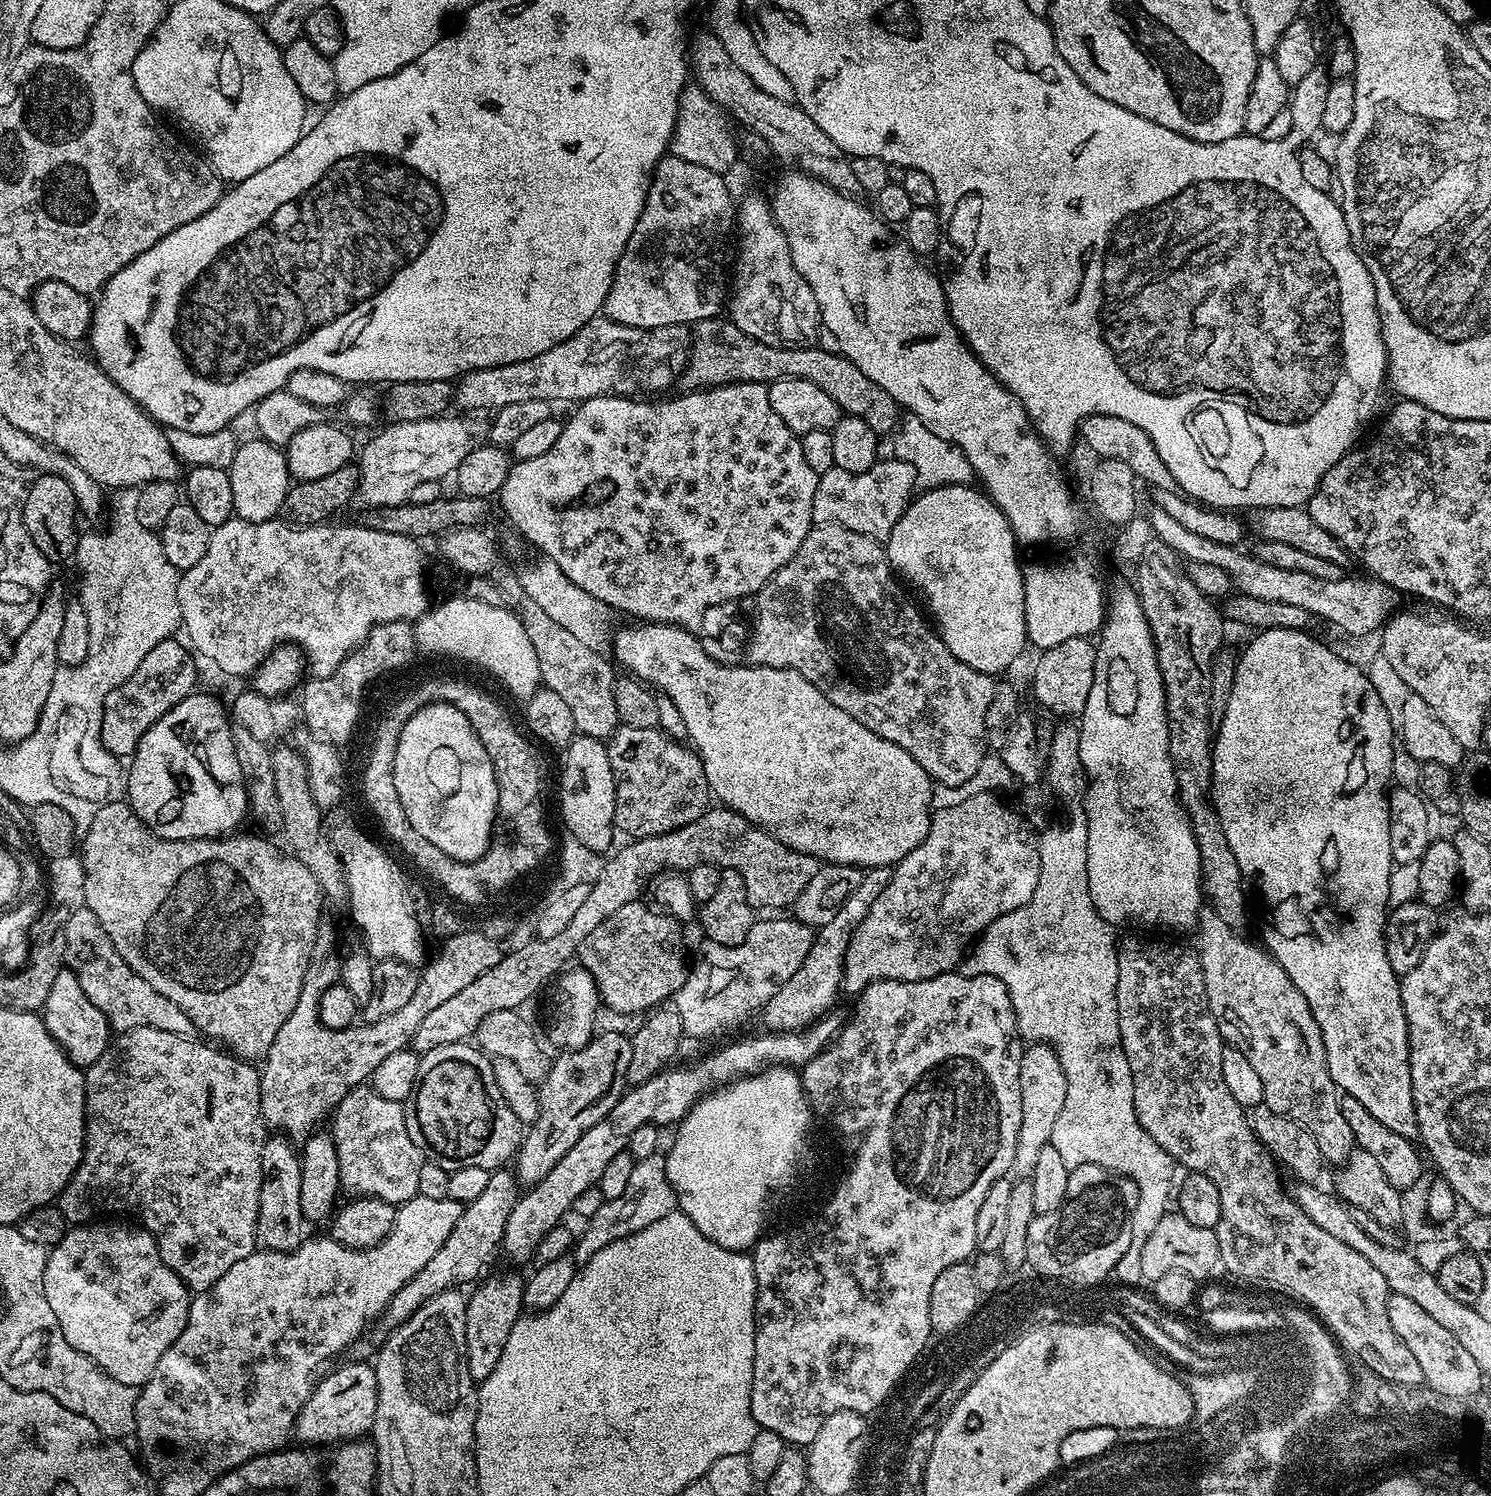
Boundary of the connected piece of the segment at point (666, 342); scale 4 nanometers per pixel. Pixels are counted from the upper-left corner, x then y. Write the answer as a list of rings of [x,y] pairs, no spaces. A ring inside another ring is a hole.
[[[601,314],[595,316],[578,334],[574,334],[566,342],[546,350],[546,354],[538,354],[534,358],[526,358],[522,362],[510,362],[506,366],[494,366],[467,372],[455,381],[455,407],[464,412],[488,412],[495,414],[502,406],[514,406],[514,402],[530,402],[531,400],[572,400],[583,402],[595,396],[606,396],[617,391],[616,388],[628,376],[628,364],[632,364],[632,380],[644,390],[660,390],[678,380],[688,365],[688,353],[692,344],[693,333],[687,324],[662,326],[661,328],[631,328],[615,324],[613,320]]]

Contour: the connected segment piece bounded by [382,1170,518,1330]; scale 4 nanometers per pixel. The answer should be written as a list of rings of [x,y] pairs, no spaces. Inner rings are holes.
[[[496,1170],[492,1172],[486,1190],[482,1190],[478,1198],[464,1205],[462,1218],[458,1226],[454,1226],[450,1238],[446,1238],[442,1250],[438,1250],[438,1254],[434,1254],[434,1258],[430,1258],[430,1262],[426,1262],[426,1266],[414,1278],[410,1278],[410,1282],[406,1282],[406,1286],[402,1286],[398,1294],[394,1294],[394,1298],[388,1303],[382,1317],[385,1329],[391,1330],[397,1328],[399,1324],[406,1323],[430,1298],[464,1286],[460,1284],[469,1283],[468,1285],[471,1285],[489,1271],[487,1270],[488,1263],[495,1258],[496,1251],[498,1253],[501,1251],[504,1242],[506,1218],[510,1210],[514,1210],[518,1199],[516,1188],[518,1189],[518,1181],[515,1171]]]

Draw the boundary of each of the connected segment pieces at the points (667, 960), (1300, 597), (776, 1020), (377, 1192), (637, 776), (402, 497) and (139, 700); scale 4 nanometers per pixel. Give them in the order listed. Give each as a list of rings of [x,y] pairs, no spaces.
[[[631,900],[622,910],[614,910],[602,926],[594,926],[579,950],[579,963],[594,978],[605,1009],[644,1014],[671,1001],[686,982],[690,956],[684,953],[681,921],[652,908],[640,900]]]
[[[1153,507],[1148,516],[1148,524],[1152,527],[1151,535],[1157,540],[1166,542],[1170,550],[1177,552],[1177,555],[1185,561],[1193,564],[1205,564],[1206,566],[1218,566],[1226,570],[1226,574],[1232,579],[1232,587],[1237,593],[1250,595],[1252,598],[1265,599],[1266,602],[1290,603],[1293,606],[1302,606],[1303,610],[1308,611],[1313,618],[1320,616],[1324,620],[1329,620],[1336,628],[1341,628],[1348,636],[1364,636],[1367,632],[1383,629],[1389,619],[1392,608],[1392,596],[1387,584],[1375,578],[1368,580],[1351,580],[1345,578],[1338,582],[1326,582],[1322,578],[1314,578],[1314,574],[1302,574],[1298,570],[1278,570],[1278,566],[1270,566],[1262,562],[1259,555],[1243,552],[1243,547],[1237,545],[1223,545],[1214,542],[1213,539],[1202,538],[1201,535],[1194,534],[1193,531],[1186,530],[1181,523],[1170,518],[1166,511]]]
[[[887,867],[867,869],[862,882],[858,882],[858,887],[850,894],[850,898],[842,902],[838,914],[834,914],[834,919],[818,929],[800,969],[764,1003],[762,1015],[764,1024],[768,1027],[765,1029],[769,1033],[799,1032],[801,1028],[815,1024],[833,1011],[832,1003],[835,1002],[836,995],[841,995],[844,983],[846,946],[856,927],[866,918],[869,906],[888,885],[889,875]]]
[[[370,1086],[350,1090],[335,1110],[330,1131],[338,1150],[340,1187],[345,1193],[352,1192],[348,1194],[356,1198],[376,1196],[397,1206],[418,1194],[418,1173],[426,1157],[410,1138],[401,1101],[382,1098]]]
[[[620,726],[606,740],[608,746],[608,757],[610,758],[610,770],[614,770],[614,786],[616,787],[616,828],[624,831],[628,838],[639,838],[641,836],[661,836],[670,830],[678,830],[698,818],[708,811],[710,807],[710,789],[708,779],[704,773],[704,763],[696,755],[695,751],[687,743],[673,740],[667,733],[655,728],[625,728]]]
[[[453,414],[440,415],[432,420],[402,422],[401,424],[389,423],[384,429],[358,452],[358,467],[360,469],[360,491],[358,493],[359,503],[368,505],[369,509],[379,510],[381,508],[393,508],[408,500],[410,490],[414,486],[419,486],[421,482],[431,480],[443,481],[444,476],[451,477],[455,473],[456,467],[470,454],[474,446],[472,440],[472,428],[459,415]]]
[[[173,638],[158,642],[158,646],[154,646],[154,650],[150,650],[142,662],[138,662],[138,670],[134,670],[134,674],[130,674],[130,678],[126,678],[126,682],[122,682],[122,686],[115,688],[106,698],[100,737],[106,750],[110,750],[110,754],[117,758],[131,757],[146,730],[150,730],[150,726],[154,726],[162,714],[178,706],[178,702],[193,695],[195,688],[192,687],[196,684],[193,653],[178,641]]]

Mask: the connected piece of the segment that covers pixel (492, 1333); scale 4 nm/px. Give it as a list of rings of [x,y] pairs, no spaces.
[[[500,1272],[497,1276],[491,1276],[481,1279],[471,1289],[471,1291],[473,1290],[472,1296],[470,1292],[467,1297],[466,1358],[470,1366],[470,1374],[477,1382],[482,1382],[486,1378],[490,1378],[490,1374],[494,1374],[494,1366],[498,1366],[498,1358],[502,1358],[506,1338],[510,1338],[510,1330],[514,1330],[514,1326],[526,1308],[524,1305],[526,1281],[524,1276],[520,1277],[516,1272]]]

